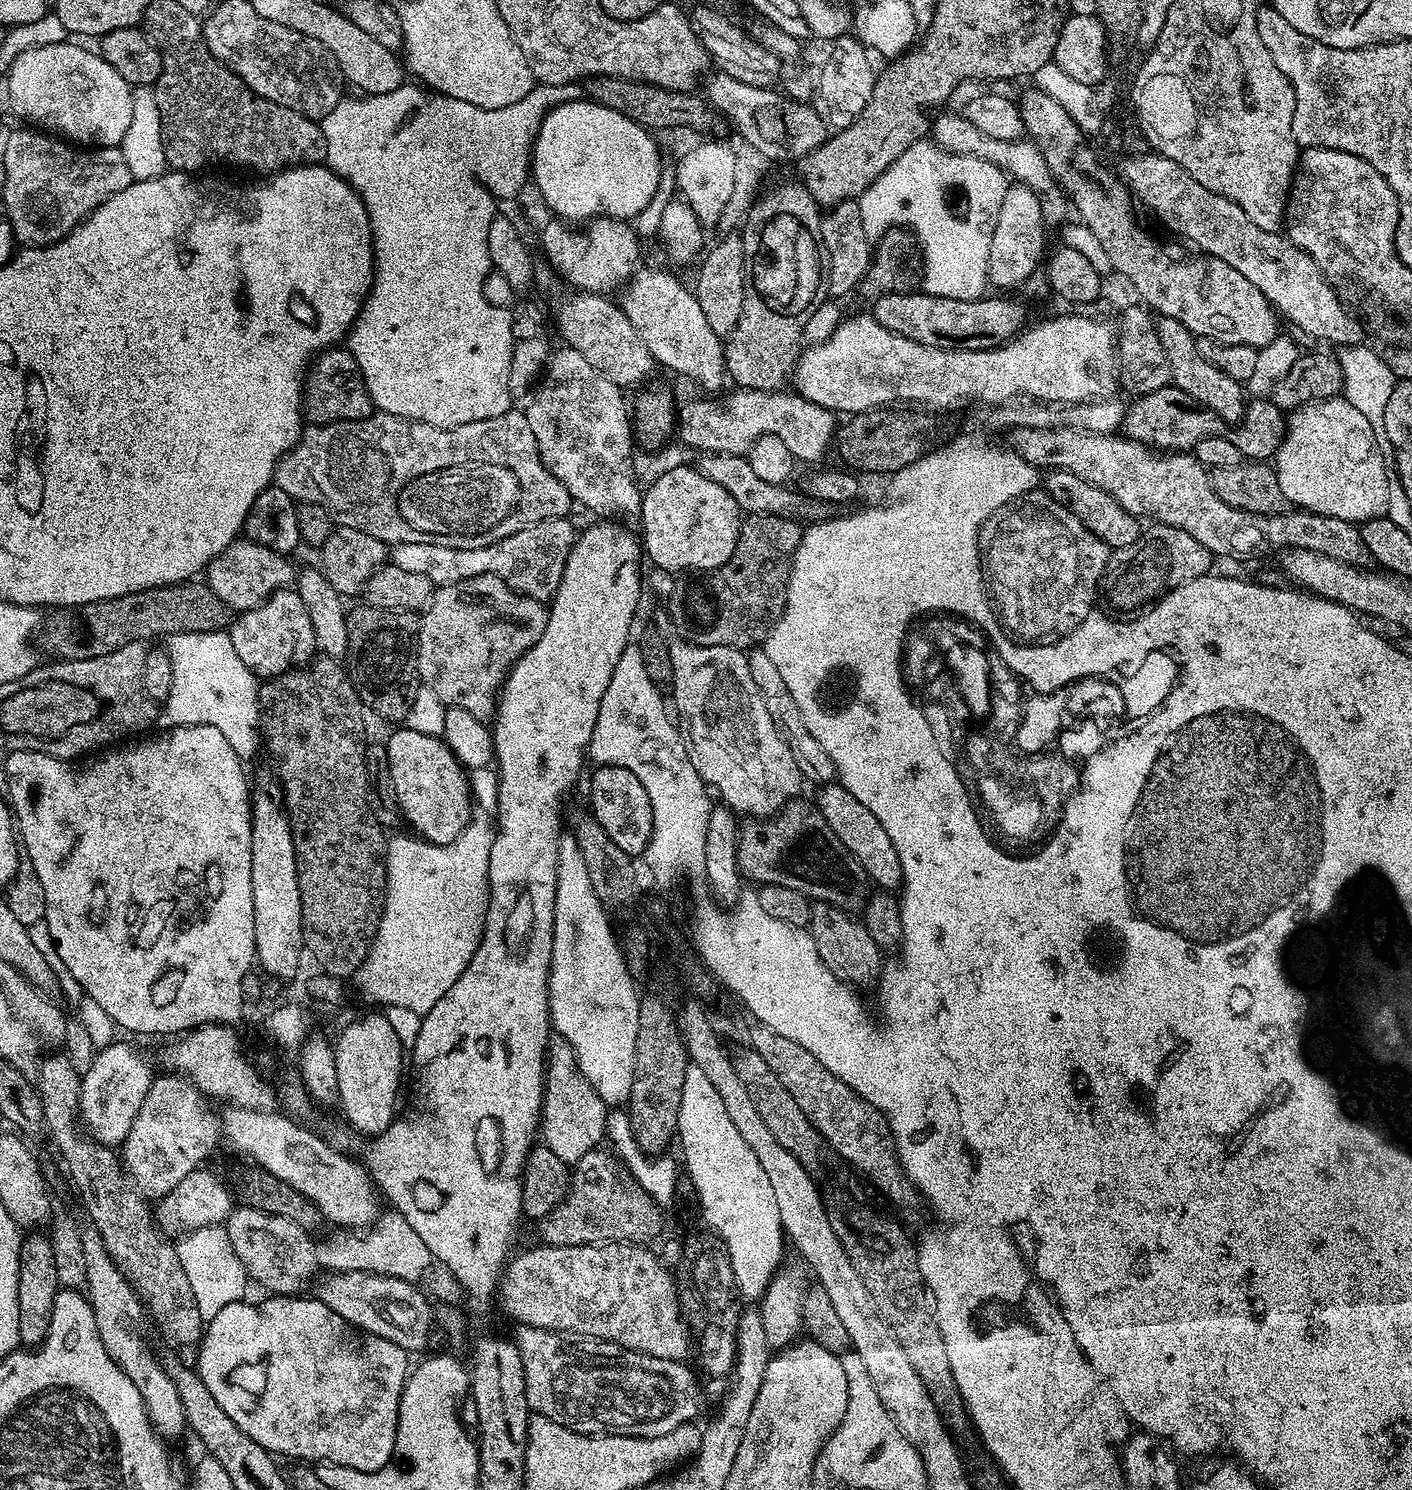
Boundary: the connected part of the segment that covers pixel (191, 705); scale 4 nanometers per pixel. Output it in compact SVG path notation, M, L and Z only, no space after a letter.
M227 631L222 632L183 632L171 637L167 641L166 651L172 670L174 682L168 695L166 704L168 716L173 725L201 724L202 726L214 726L226 734L226 742L240 755L241 761L248 762L248 759L258 748L258 729L260 726L260 703L258 702L258 678L238 658L234 650L234 642L230 642Z

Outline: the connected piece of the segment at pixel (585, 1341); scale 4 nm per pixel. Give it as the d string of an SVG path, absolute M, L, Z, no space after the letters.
M521 1324L515 1329L514 1339L516 1348L522 1358L524 1367L524 1381L526 1382L526 1398L529 1409L537 1416L545 1416L562 1426L566 1426L575 1432L581 1432L587 1436L645 1436L646 1438L658 1438L662 1434L670 1434L670 1430L678 1430L678 1426L691 1424L700 1412L700 1388L696 1385L698 1376L687 1363L666 1358L654 1358L650 1354L635 1352L629 1348L623 1348L620 1344L611 1344L609 1340L594 1340L591 1338L577 1338L572 1334L551 1332L545 1328L535 1328L529 1324Z

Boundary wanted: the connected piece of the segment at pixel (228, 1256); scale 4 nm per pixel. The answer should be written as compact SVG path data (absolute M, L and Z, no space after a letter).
M213 1226L189 1232L179 1237L175 1250L182 1262L182 1270L186 1270L186 1279L194 1289L194 1299L205 1321L212 1320L214 1314L222 1310L222 1306L230 1306L245 1299L244 1287L249 1287L250 1281L238 1254L234 1254L234 1246L230 1246L227 1227Z

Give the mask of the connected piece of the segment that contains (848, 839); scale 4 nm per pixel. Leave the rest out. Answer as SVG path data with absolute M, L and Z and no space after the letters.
M839 782L823 785L814 796L814 803L819 808L822 818L826 818L826 826L838 834L838 842L846 846L846 850L856 859L858 866L868 876L869 881L880 890L896 890L904 883L902 878L902 862L898 862L898 850L894 850L894 842L890 842L890 834L882 827L882 822L870 814L867 806L862 806L850 790L846 790Z

